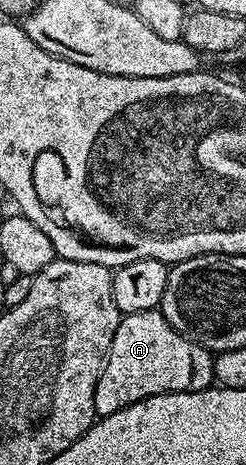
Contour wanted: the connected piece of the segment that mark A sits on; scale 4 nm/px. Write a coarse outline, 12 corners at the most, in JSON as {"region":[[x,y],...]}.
{"region":[[160,310],[122,315],[98,417],[214,383],[214,353]]}

